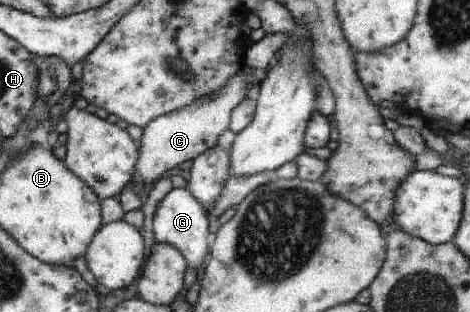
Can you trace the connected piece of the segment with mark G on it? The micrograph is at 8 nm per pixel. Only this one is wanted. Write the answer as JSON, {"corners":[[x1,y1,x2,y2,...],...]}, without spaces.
{"corners":[[172,188,156,205,153,217,153,235,157,243,166,243,181,252,185,257,186,264,190,269,198,269,204,266,204,261,208,258,209,243,206,242,208,235,208,219,201,204,190,195,188,189]]}

